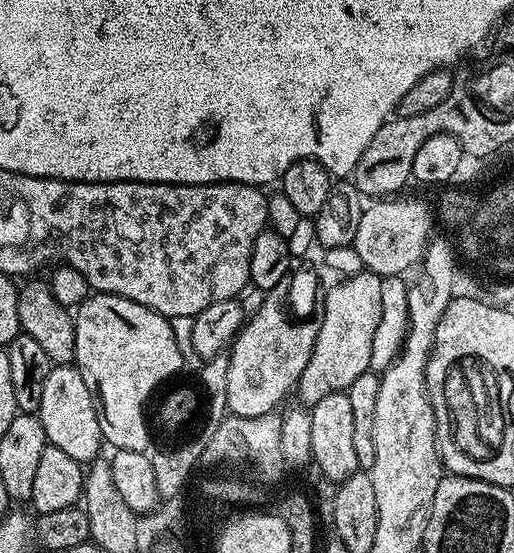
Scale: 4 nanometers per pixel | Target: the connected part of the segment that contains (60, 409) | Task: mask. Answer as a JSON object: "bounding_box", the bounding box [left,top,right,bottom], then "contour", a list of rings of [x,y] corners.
{"bounding_box":[36,365,102,465],"contour":[[[57,365],[50,370],[47,385],[43,385],[43,401],[39,403],[36,417],[43,425],[46,444],[63,449],[63,453],[67,453],[67,457],[75,457],[77,463],[88,465],[102,454],[99,413],[95,409],[91,389],[87,389],[76,366]]]}

